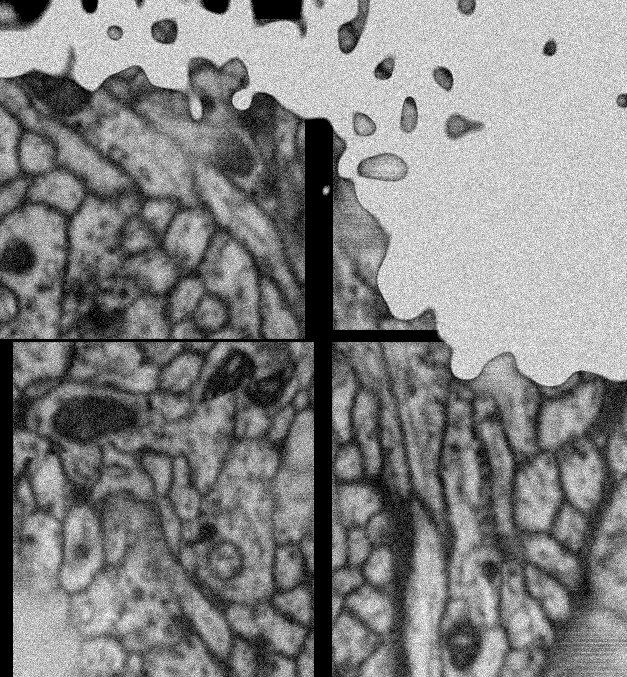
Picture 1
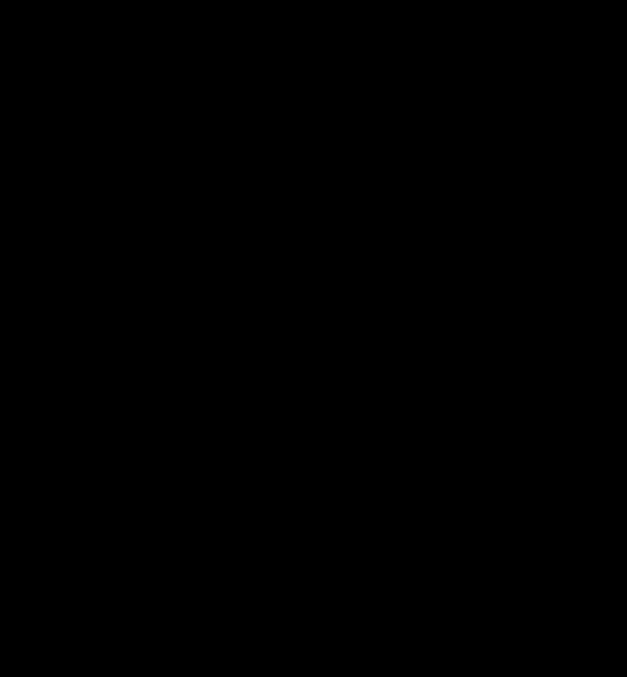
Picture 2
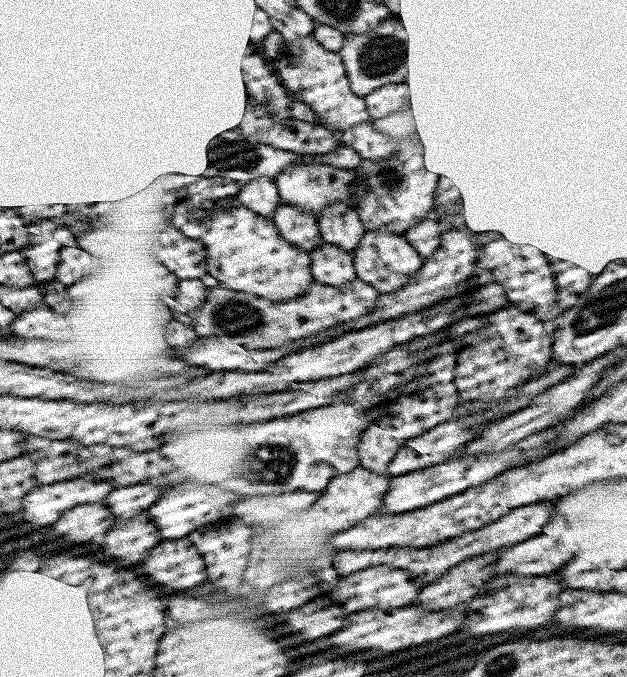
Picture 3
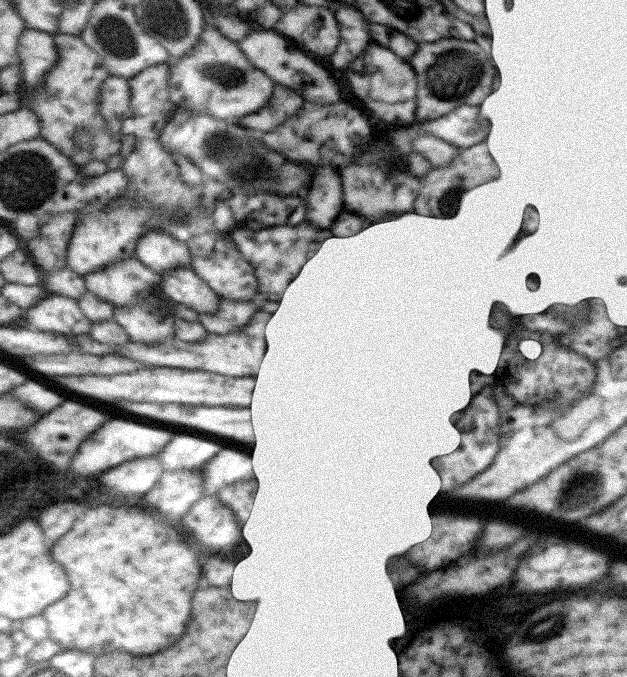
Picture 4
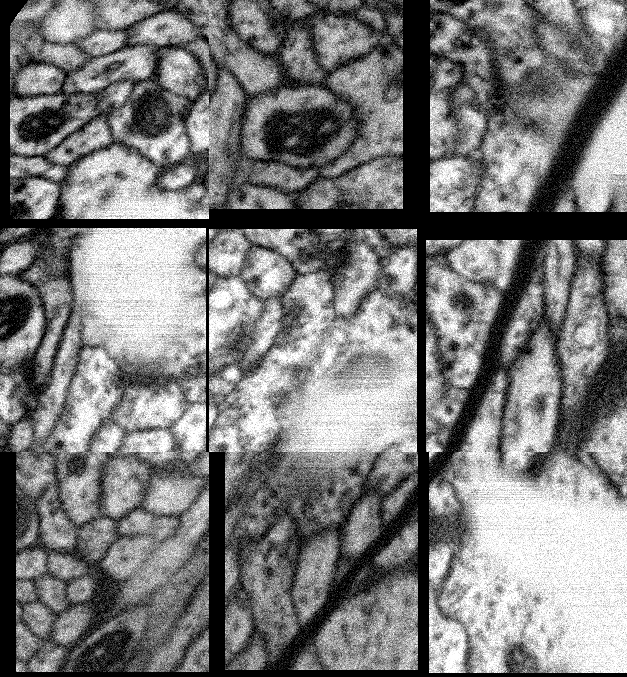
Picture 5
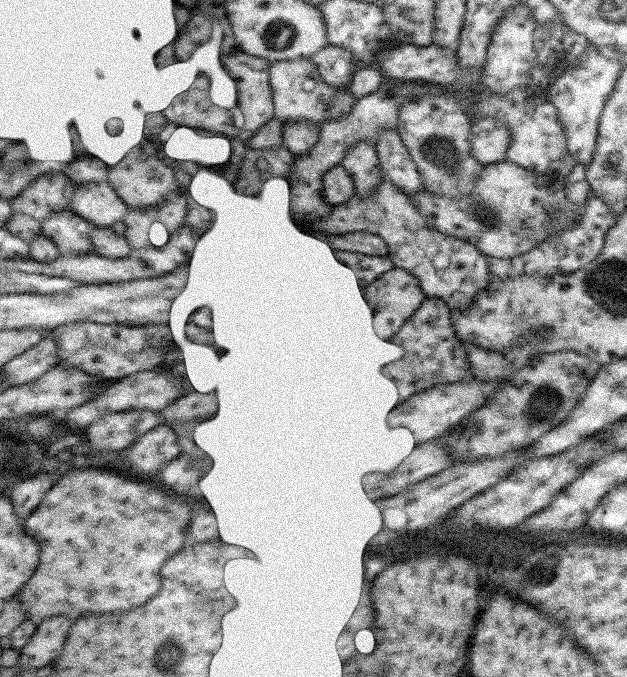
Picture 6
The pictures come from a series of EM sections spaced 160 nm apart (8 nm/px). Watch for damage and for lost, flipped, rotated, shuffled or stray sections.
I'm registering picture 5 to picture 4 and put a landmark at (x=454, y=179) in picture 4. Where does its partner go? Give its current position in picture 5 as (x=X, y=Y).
(x=218, y=154)

